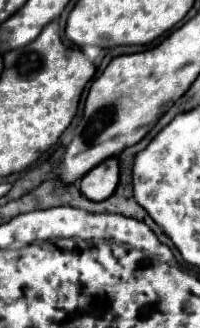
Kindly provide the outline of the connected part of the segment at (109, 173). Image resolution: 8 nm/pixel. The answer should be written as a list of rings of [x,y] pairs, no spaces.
[[[106,159],[98,167],[90,169],[86,177],[80,179],[80,191],[90,201],[102,201],[108,199],[118,185],[118,161]]]

